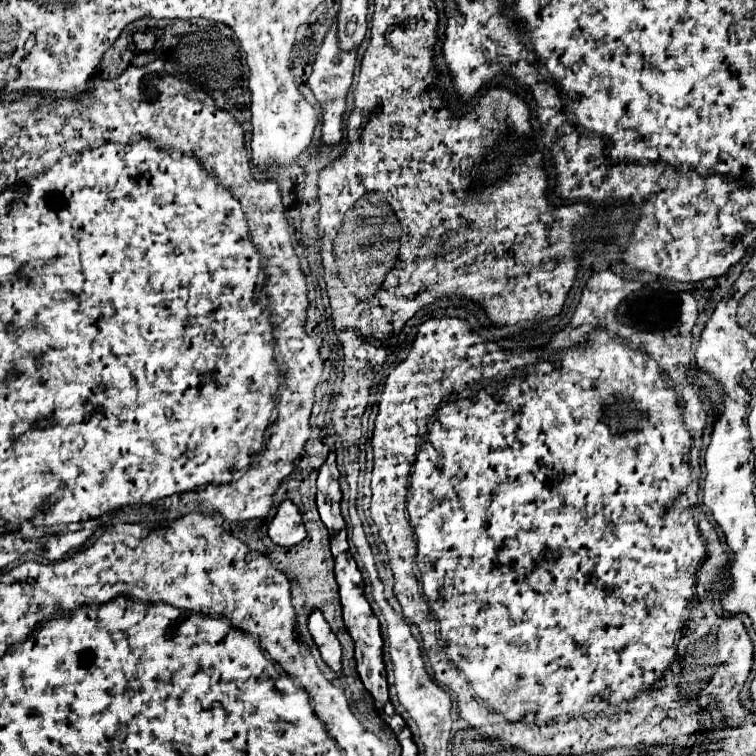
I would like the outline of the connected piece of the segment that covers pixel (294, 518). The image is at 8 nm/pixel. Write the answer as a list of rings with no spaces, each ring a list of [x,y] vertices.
[[[282,501],[282,505],[276,511],[276,517],[268,525],[268,535],[276,545],[282,547],[298,545],[306,537],[302,515],[298,513],[292,501]]]

